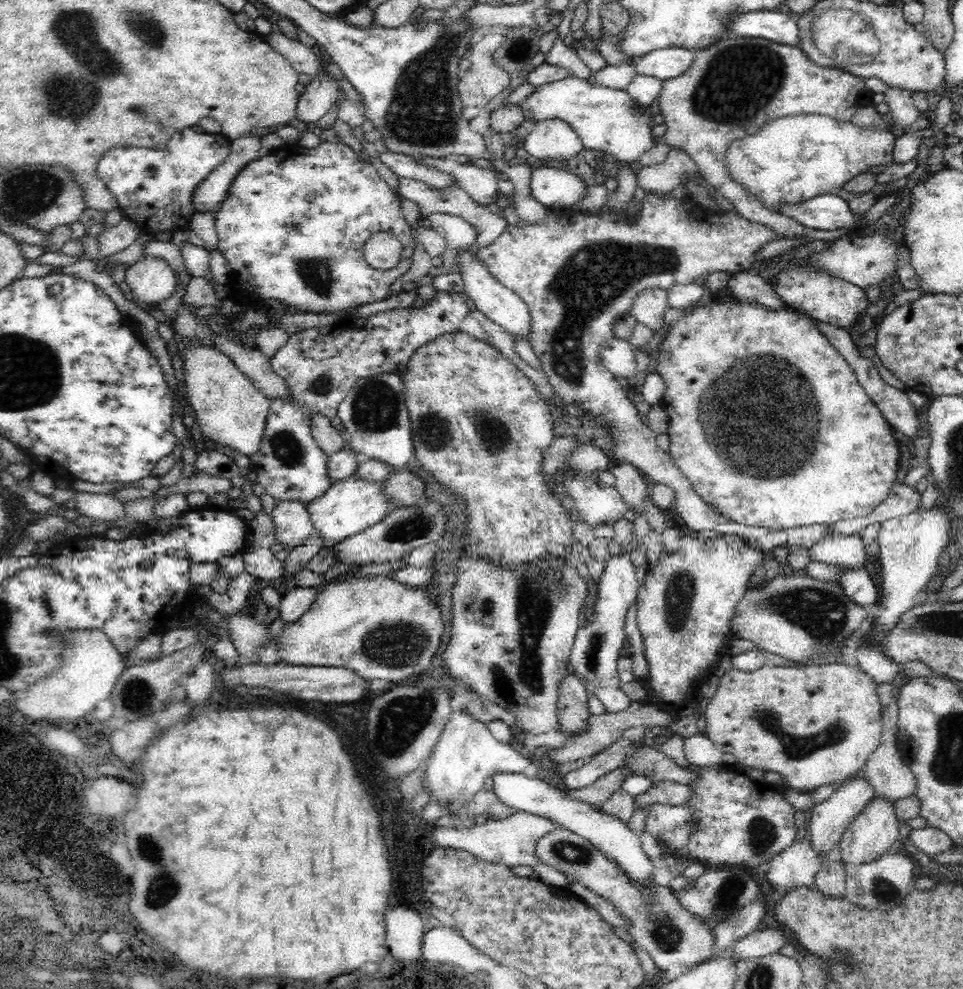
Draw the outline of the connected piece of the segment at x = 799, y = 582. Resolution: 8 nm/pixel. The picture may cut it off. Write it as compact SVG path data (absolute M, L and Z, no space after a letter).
M781 574L771 582L750 587L745 592L736 605L731 627L734 639L752 640L759 649L773 652L792 664L828 663L849 659L842 648L867 615L863 607L842 593L836 580L824 582L808 575Z

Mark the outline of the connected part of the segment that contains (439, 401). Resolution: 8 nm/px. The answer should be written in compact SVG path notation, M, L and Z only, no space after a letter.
M462 331L443 334L436 340L418 348L416 352L412 353L406 372L401 377L406 393L405 406L409 413L413 432L412 445L414 455L424 472L434 477L444 489L448 489L451 494L454 494L454 496L458 497L458 500L463 502L460 507L462 507L462 515L464 515L464 532L466 532L466 536L456 540L464 540L466 538L464 554L470 554L470 558L474 558L474 560L487 560L490 565L502 565L508 567L508 569L515 569L536 560L548 560L550 556L557 558L557 560L568 561L568 558L573 553L573 547L580 541L573 531L576 520L574 511L564 507L564 502L570 502L554 493L553 486L548 485L546 475L542 473L542 463L544 458L548 456L548 448L552 448L552 442L556 442L558 438L556 414L552 413L550 401L540 394L538 389L536 389L536 385L510 359L504 357L494 345L474 338L472 335Z

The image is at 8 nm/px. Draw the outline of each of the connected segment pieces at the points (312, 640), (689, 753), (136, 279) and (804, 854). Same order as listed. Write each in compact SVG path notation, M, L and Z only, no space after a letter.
M383 575L346 577L335 583L318 586L316 600L308 612L295 623L285 623L282 636L276 639L274 648L280 664L346 668L360 676L360 679L369 681L378 678L392 683L428 670L444 632L440 610L428 596L430 592L422 590L422 587L402 585Z
M696 733L683 738L685 759L690 764L702 767L716 767L721 764L723 752L705 735Z
M141 258L129 265L124 274L125 283L133 294L133 300L142 307L159 305L175 291L177 277L162 259Z
M808 838L804 842L795 842L785 848L769 863L766 880L779 895L790 894L794 889L815 888L815 876L820 870L820 857L810 847Z

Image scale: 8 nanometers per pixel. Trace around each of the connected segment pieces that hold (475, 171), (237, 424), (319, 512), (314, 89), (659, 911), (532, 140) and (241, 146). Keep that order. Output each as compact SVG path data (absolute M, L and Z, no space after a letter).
M425 158L419 161L455 176L459 187L481 206L490 205L490 200L499 190L498 179L492 169L472 166L466 160L451 158Z
M187 345L183 371L193 415L202 429L202 435L212 443L230 447L245 457L256 456L262 448L266 432L270 399L236 368L226 353L222 354L212 347Z
M354 475L346 478L344 482L331 484L322 496L316 496L312 502L306 504L314 534L318 535L327 545L328 543L340 543L350 536L364 532L364 529L380 522L388 514L390 503L382 492L382 485L363 482Z
M322 62L321 75L305 88L297 102L296 119L302 122L317 122L334 105L337 86L331 76L326 75L327 66Z
M566 829L546 833L534 842L534 846L540 862L556 868L571 880L577 880L586 889L608 900L628 921L632 921L634 926L630 936L642 946L644 952L654 958L658 970L668 970L672 964L690 969L709 961L713 954L711 929L679 906L669 886L660 887L656 884L652 888L637 888L626 875L620 873L612 859L604 857L587 840Z
M552 119L536 123L523 148L532 158L559 167L582 152L583 142L564 121Z
M251 135L237 138L231 141L230 152L228 156L199 184L194 196L194 206L196 212L206 213L215 212L228 196L231 182L235 176L251 162L259 159L257 155L260 150L260 138L252 137Z

